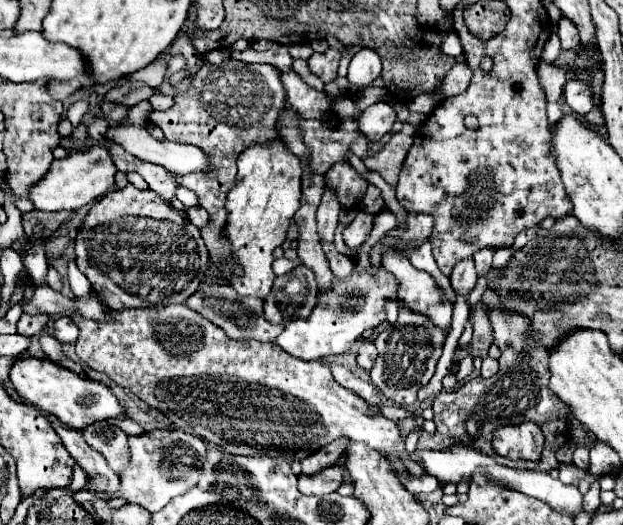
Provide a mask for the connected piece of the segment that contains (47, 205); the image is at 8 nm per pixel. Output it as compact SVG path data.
M94 145L86 151L72 151L66 159L52 161L48 173L28 189L30 201L38 211L72 211L106 195L114 187L114 161L104 145Z

